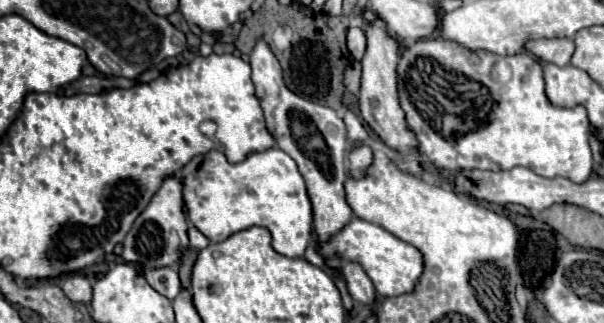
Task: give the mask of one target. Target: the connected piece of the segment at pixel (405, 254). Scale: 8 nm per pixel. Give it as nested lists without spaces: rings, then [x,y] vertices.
[[[351,218],[349,226],[345,226],[345,230],[339,230],[337,234],[333,234],[333,238],[329,238],[329,242],[325,242],[325,246],[317,246],[317,252],[323,258],[337,256],[343,262],[361,264],[361,268],[373,280],[373,286],[379,296],[397,296],[403,292],[411,292],[423,272],[423,256],[417,248],[399,240],[385,228],[371,224],[367,220],[361,220],[361,218]]]

